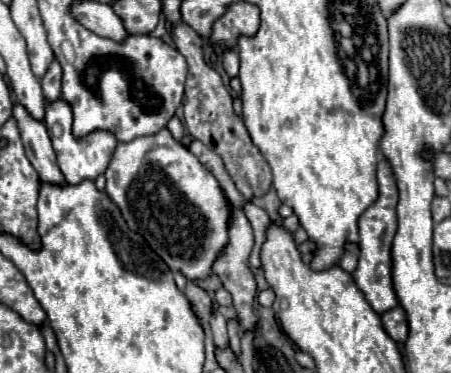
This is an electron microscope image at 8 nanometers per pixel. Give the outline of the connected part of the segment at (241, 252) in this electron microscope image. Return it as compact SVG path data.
M231 206L231 218L229 218L227 234L229 234L229 240L227 240L225 248L219 252L217 260L213 262L213 274L219 276L223 288L233 296L233 306L237 310L241 326L245 330L251 330L257 322L257 316L253 312L253 300L257 296L257 284L255 284L255 276L249 268L249 256L253 250L253 230L251 230L251 224L245 218L245 214L241 210L237 210L235 206Z

